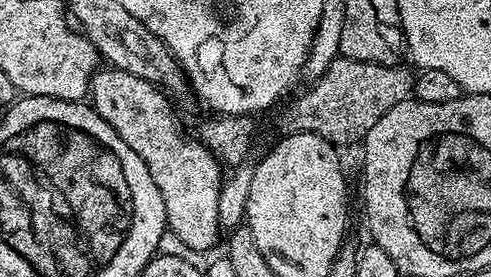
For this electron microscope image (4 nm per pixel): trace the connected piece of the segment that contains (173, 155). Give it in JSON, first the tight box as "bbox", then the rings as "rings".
{"bbox":[88,66,224,253],"rings":[[[109,66],[94,73],[88,96],[94,111],[140,154],[144,166],[148,166],[148,174],[152,174],[152,182],[156,182],[156,190],[160,190],[160,198],[164,198],[168,231],[176,234],[184,246],[209,253],[220,233],[224,168],[197,138],[182,129],[170,105],[171,97],[157,84]]]}

